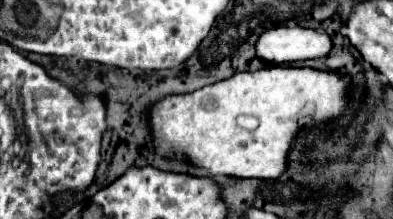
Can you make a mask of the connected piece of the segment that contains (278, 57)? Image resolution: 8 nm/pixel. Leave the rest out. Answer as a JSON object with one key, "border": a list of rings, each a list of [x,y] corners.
{"border":[[[276,26],[266,30],[256,42],[256,54],[270,64],[324,58],[332,50],[326,32],[302,26]]]}

